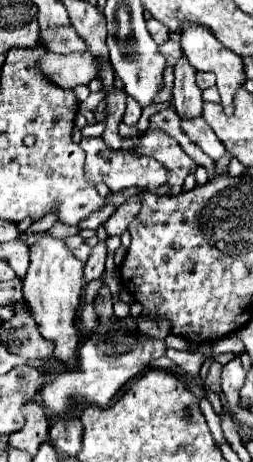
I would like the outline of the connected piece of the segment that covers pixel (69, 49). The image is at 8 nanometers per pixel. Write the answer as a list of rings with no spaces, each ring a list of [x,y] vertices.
[[[74,27],[50,29],[50,31],[46,31],[46,35],[40,35],[40,37],[50,51],[58,51],[58,53],[66,53],[66,55],[86,51],[86,43],[82,43],[82,39],[78,39]]]

